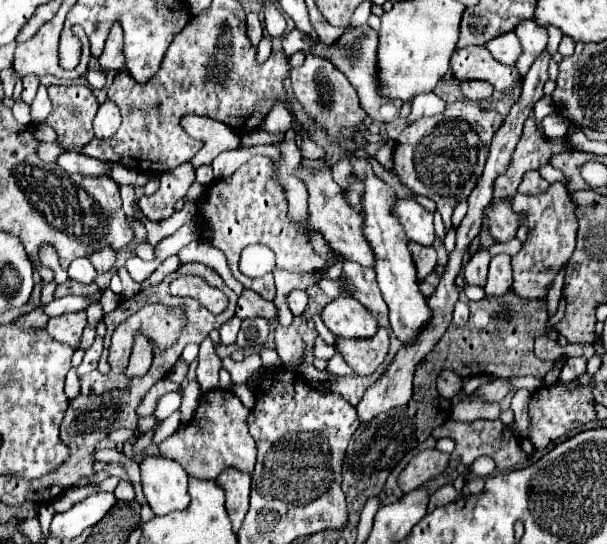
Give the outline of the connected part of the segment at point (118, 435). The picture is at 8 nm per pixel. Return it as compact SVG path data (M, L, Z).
M121 428L111 432L110 434L108 434L107 439L115 442L116 444L129 442L133 446L137 442L137 440L134 438L134 432L126 428Z

